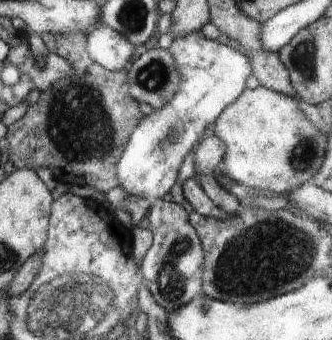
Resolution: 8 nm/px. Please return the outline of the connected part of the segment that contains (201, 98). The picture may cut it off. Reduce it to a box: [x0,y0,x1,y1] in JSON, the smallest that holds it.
[116,33,252,202]

